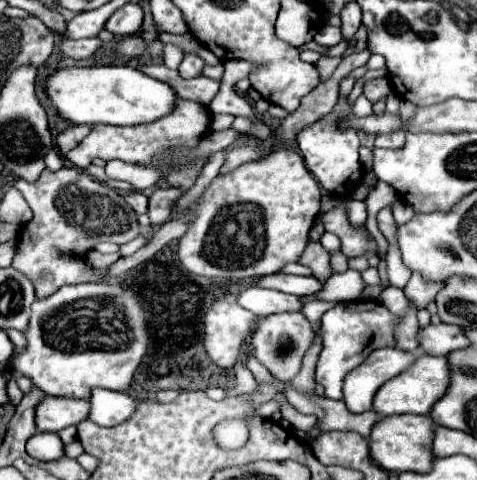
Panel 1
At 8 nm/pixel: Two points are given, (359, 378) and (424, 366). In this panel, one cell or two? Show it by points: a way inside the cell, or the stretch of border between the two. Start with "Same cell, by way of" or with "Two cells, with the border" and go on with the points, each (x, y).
Two cells, with the border (372, 409), (373, 400), (379, 388), (385, 382), (396, 378), (407, 368), (410, 368), (415, 363), (419, 352)

